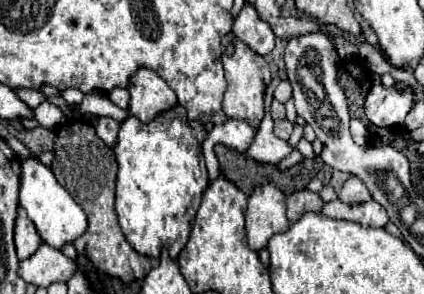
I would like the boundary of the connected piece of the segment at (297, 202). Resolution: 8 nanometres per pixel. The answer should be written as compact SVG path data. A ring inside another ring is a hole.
M302 189L302 191L292 193L292 195L287 196L286 202L287 217L290 219L290 223L296 223L308 211L320 213L322 211L322 205L324 205L324 201L320 199L320 195L318 193L312 193L308 189Z

